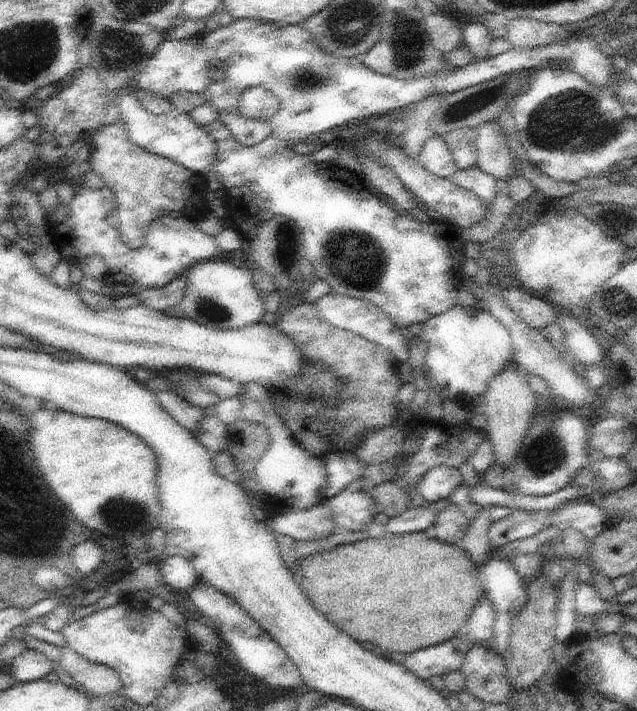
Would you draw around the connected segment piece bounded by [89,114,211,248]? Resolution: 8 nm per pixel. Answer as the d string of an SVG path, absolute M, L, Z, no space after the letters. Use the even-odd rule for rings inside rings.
M119 114L119 118L105 128L101 124L97 132L89 136L89 140L93 148L89 156L89 168L91 172L95 172L95 176L101 178L105 188L109 188L115 196L117 232L127 246L137 248L139 242L145 238L151 220L165 216L165 212L179 212L193 222L207 220L211 204L205 178L203 176L199 178L181 164L149 154L147 150L133 144L127 136L127 122L123 114Z

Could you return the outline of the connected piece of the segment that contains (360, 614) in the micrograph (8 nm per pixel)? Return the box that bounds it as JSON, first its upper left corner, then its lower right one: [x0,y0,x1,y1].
[293,532,483,656]

